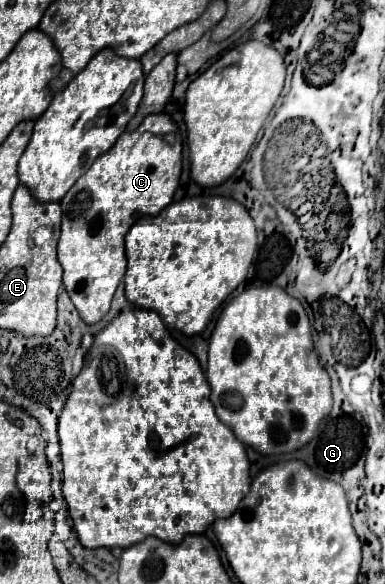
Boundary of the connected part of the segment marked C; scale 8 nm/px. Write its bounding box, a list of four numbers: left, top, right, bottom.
[57,115,183,325]

